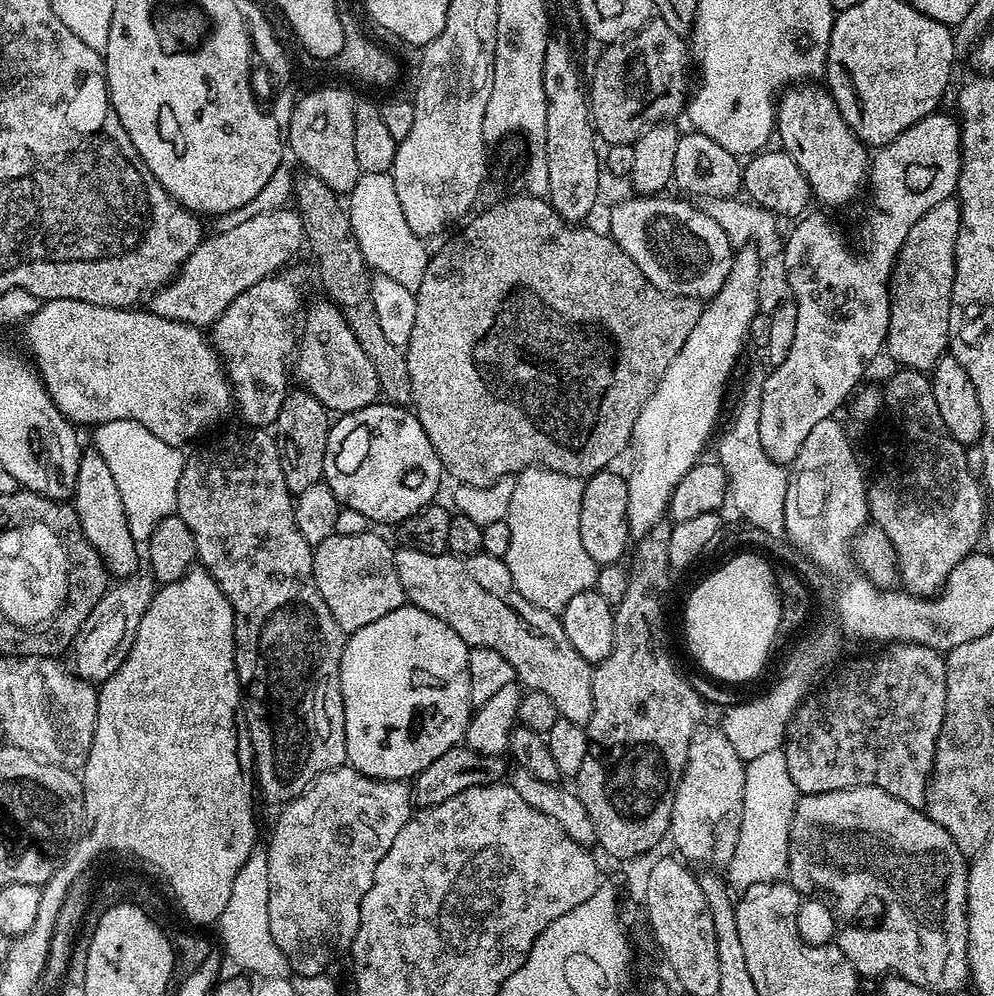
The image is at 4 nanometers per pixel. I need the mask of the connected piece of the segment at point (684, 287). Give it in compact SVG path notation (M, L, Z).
M640 194L632 198L636 200L624 200L621 204L614 205L612 217L608 220L612 227L610 235L622 251L634 258L638 270L646 274L655 288L667 292L669 296L689 296L691 300L707 301L715 296L730 274L734 255L732 243L730 238L726 238L726 230L722 230L722 226L710 218L703 207L684 198L667 200L666 197L664 194Z

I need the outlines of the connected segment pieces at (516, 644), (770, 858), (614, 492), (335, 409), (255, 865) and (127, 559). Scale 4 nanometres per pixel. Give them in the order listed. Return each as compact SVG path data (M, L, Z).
M403 546L397 547L395 549L395 554L396 569L398 570L398 582L402 582L404 595L407 603L411 605L411 607L426 610L430 614L434 614L434 618L438 618L442 622L446 622L460 635L460 637L462 637L469 648L489 648L490 650L498 650L498 654L502 654L502 658L506 658L506 662L510 662L510 666L514 666L514 670L516 671L516 680L519 681L525 689L546 694L546 698L550 698L550 702L554 702L554 706L558 709L563 719L587 725L590 714L592 713L593 665L588 664L586 662L586 658L582 658L582 654L578 654L578 650L574 650L574 646L570 646L570 638L566 638L564 621L559 615L557 615L557 613L542 610L530 602L526 602L526 598L522 598L522 594L518 594L518 590L510 578L510 570L506 567L501 557L490 556L487 554L461 556L449 551L443 552L442 554L426 554L422 550L414 550L413 548L406 548Z
M781 750L747 761L744 769L744 801L742 826L738 830L738 846L726 869L726 880L733 889L743 890L755 884L780 882L788 874L788 835L798 793L790 779L786 758Z
M612 471L596 472L587 477L582 490L582 514L578 517L578 531L582 533L582 546L585 548L586 554L590 554L590 558L594 558L597 566L621 563L630 548L628 481L623 475L619 476L618 473Z
M331 299L316 300L303 313L304 333L299 333L298 347L294 352L294 376L300 379L299 387L327 408L329 413L343 414L357 412L377 403L381 395L378 374L374 362L366 358L366 350L358 344L354 330L350 330L348 320L341 312L339 305Z
M252 851L242 870L238 870L238 878L234 878L234 890L230 890L230 902L226 902L226 910L222 910L218 921L219 928L220 940L224 943L223 955L227 959L229 956L238 967L245 968L240 970L245 973L257 972L264 980L286 980L293 975L286 954L282 954L278 942L274 942L274 934L270 934L270 878L267 851Z
M84 450L80 453L74 507L80 520L81 532L90 542L90 546L94 546L109 573L113 577L118 576L116 578L131 577L139 569L136 567L142 564L141 553L140 556L136 553L138 541L130 534L126 510L122 506L122 494L118 494L114 474L110 474L110 466L106 466L102 454L94 450Z

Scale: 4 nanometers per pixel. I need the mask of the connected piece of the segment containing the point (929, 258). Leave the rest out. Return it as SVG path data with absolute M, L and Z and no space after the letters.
M953 198L926 210L896 256L890 281L890 326L886 352L908 370L931 370L948 352L950 306L956 273L960 201Z

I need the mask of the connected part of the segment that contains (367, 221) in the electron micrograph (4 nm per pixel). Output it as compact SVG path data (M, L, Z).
M361 173L354 190L348 194L346 211L366 266L414 292L421 285L430 254L406 223L391 173Z

